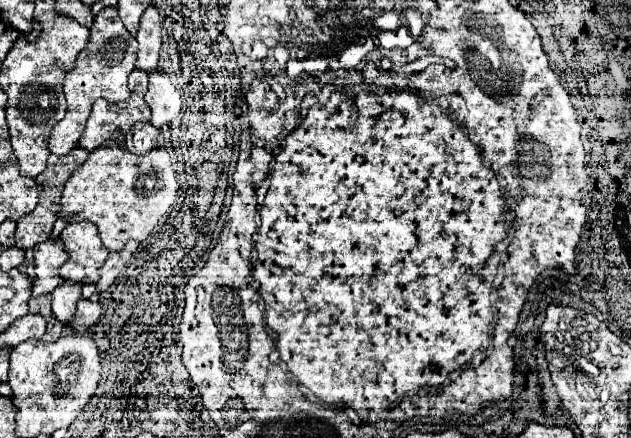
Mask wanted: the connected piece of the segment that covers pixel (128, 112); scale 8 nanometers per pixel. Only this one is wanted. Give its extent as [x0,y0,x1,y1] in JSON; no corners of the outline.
[80,69,150,151]

